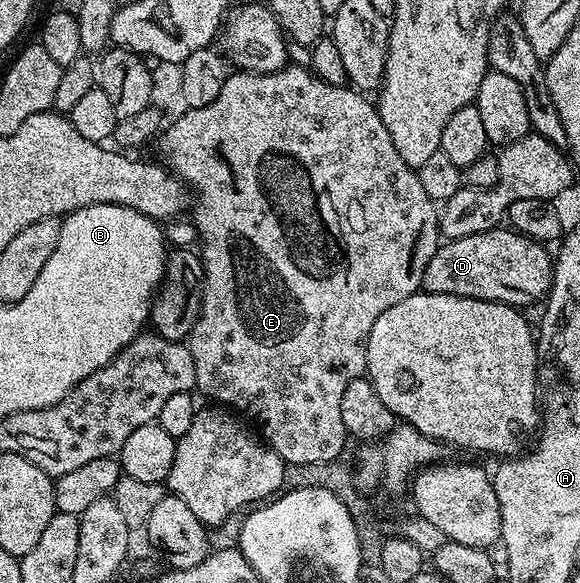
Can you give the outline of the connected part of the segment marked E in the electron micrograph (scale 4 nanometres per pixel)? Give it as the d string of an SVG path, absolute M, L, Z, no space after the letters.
M295 64L269 74L232 72L213 103L173 117L158 138L163 165L194 195L190 221L197 228L200 247L204 245L198 250L204 265L200 315L186 339L190 356L194 356L196 390L213 398L216 401L213 403L231 408L237 415L245 414L240 416L249 423L256 422L259 437L285 463L318 464L339 459L345 453L344 441L349 441L350 436L346 424L342 424L342 395L350 383L368 369L370 328L374 328L374 320L378 320L386 308L402 304L402 300L423 287L426 264L430 264L430 256L442 245L437 203L426 196L419 173L398 156L398 148L394 148L394 140L390 140L390 132L386 132L386 124L382 124L379 109L364 98L367 97L355 88L331 86L317 78L311 69L304 67L303 70Z

